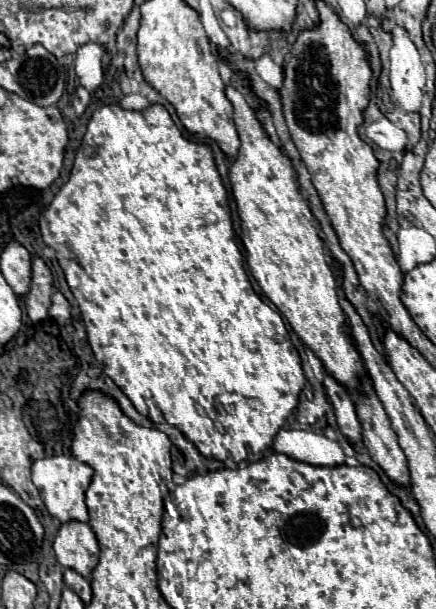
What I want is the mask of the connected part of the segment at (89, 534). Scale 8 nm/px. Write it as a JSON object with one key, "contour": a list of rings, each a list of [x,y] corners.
{"contour":[[[64,522],[54,538],[54,552],[62,566],[80,572],[88,578],[98,564],[100,548],[94,530],[86,522]]]}

